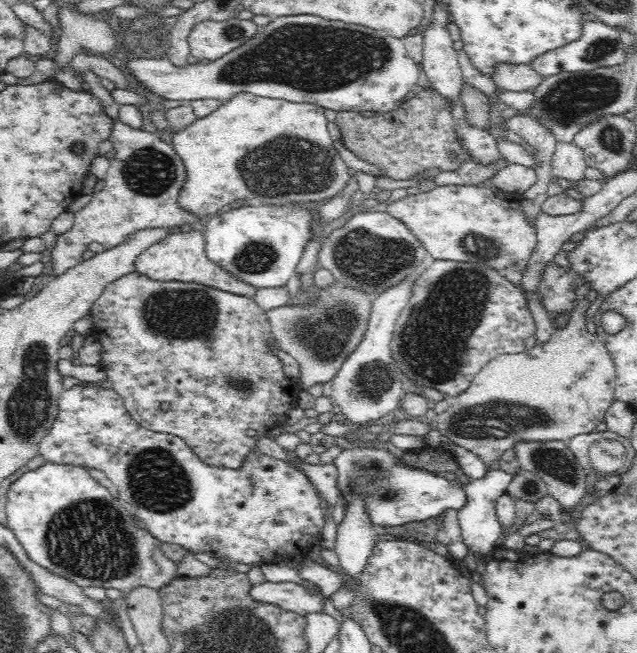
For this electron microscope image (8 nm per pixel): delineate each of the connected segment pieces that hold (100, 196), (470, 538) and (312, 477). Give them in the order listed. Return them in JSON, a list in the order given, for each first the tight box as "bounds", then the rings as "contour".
[{"bounds":[51,85,198,273],"contour":[[[103,85],[102,88],[90,90],[102,103],[104,115],[110,117],[110,136],[106,139],[114,146],[114,152],[108,156],[110,168],[102,178],[102,186],[90,196],[88,206],[74,212],[74,226],[65,234],[56,235],[51,253],[55,273],[64,272],[66,268],[74,268],[76,264],[84,262],[84,254],[90,251],[93,243],[112,248],[137,230],[161,232],[198,220],[196,214],[178,204],[178,190],[184,186],[186,169],[172,145],[146,129],[134,128],[122,122],[118,118],[120,104]]]},{"bounds":[454,468,512,571],"contour":[[[488,468],[486,476],[480,479],[473,479],[468,484],[463,484],[463,492],[465,493],[465,502],[460,508],[454,508],[456,510],[456,518],[458,518],[458,524],[460,524],[460,536],[462,536],[462,542],[466,544],[468,548],[468,554],[464,556],[466,568],[468,571],[476,570],[476,560],[478,556],[490,552],[492,546],[496,546],[496,542],[503,534],[504,528],[502,528],[496,518],[496,501],[507,493],[507,487],[509,486],[510,478],[512,475],[508,472],[500,470],[490,470]]]},{"bounds":[298,460,340,506],"contour":[[[303,460],[298,470],[308,477],[309,482],[319,491],[329,506],[340,502],[338,483],[338,469],[334,464],[321,464],[321,460],[308,464]]]}]

